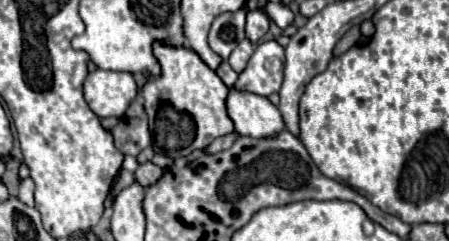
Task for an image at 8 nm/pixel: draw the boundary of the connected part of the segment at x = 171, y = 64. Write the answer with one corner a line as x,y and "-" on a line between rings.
156,40
154,56
160,64
160,74
154,78
148,76
140,94
144,98
156,150
170,158
180,158
192,150
208,146
216,136
224,136
234,130
224,106
224,98
228,96
226,84
192,48
168,46
166,42

